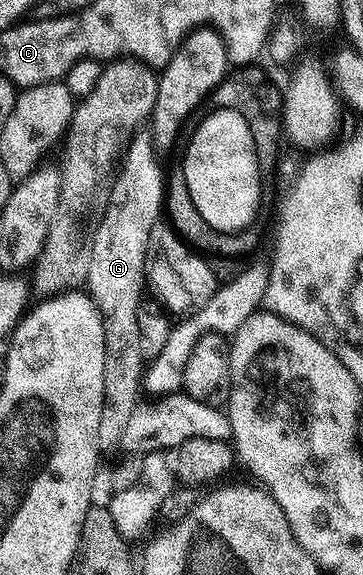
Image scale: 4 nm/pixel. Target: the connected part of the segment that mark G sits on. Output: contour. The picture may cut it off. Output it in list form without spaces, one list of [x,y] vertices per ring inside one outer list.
[[[145,133],[135,134],[126,152],[122,156],[118,177],[114,179],[112,196],[108,200],[108,208],[100,220],[100,228],[96,228],[96,236],[92,244],[92,264],[88,264],[86,286],[94,307],[100,312],[104,324],[104,408],[100,412],[99,451],[106,452],[117,447],[124,436],[124,427],[132,412],[140,404],[138,390],[144,386],[144,359],[140,352],[140,320],[138,310],[144,301],[142,286],[147,285],[146,249],[150,243],[152,228],[164,214],[164,169],[158,163],[159,151]]]

